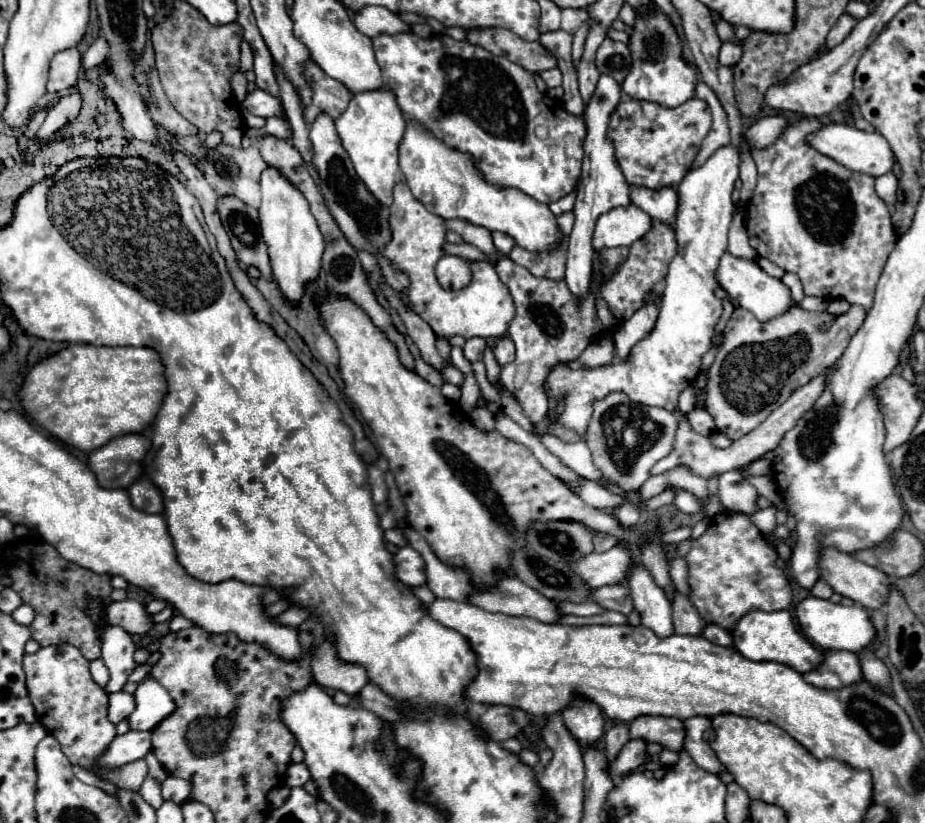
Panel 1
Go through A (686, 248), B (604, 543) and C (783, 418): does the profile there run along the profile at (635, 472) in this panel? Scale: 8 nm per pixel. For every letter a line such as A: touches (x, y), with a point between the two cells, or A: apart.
A: touches (629, 398)
B: apart
C: touches (670, 452)

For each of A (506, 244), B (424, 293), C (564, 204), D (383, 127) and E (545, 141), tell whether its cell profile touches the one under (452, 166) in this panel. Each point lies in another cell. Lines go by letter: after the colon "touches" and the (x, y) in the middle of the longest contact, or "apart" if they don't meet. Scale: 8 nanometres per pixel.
A: touches (507, 234)
B: touches (420, 201)
C: touches (550, 210)
D: touches (397, 147)
E: touches (475, 164)

